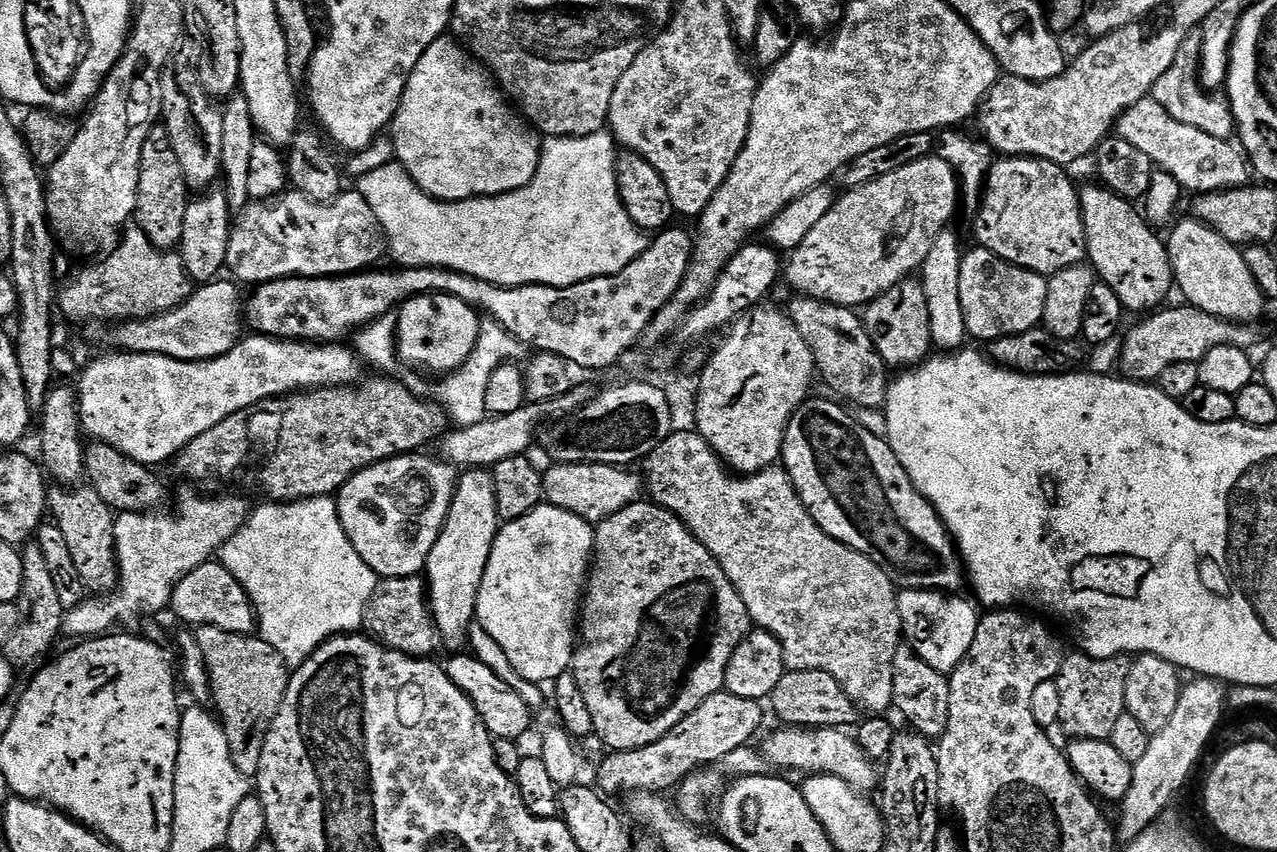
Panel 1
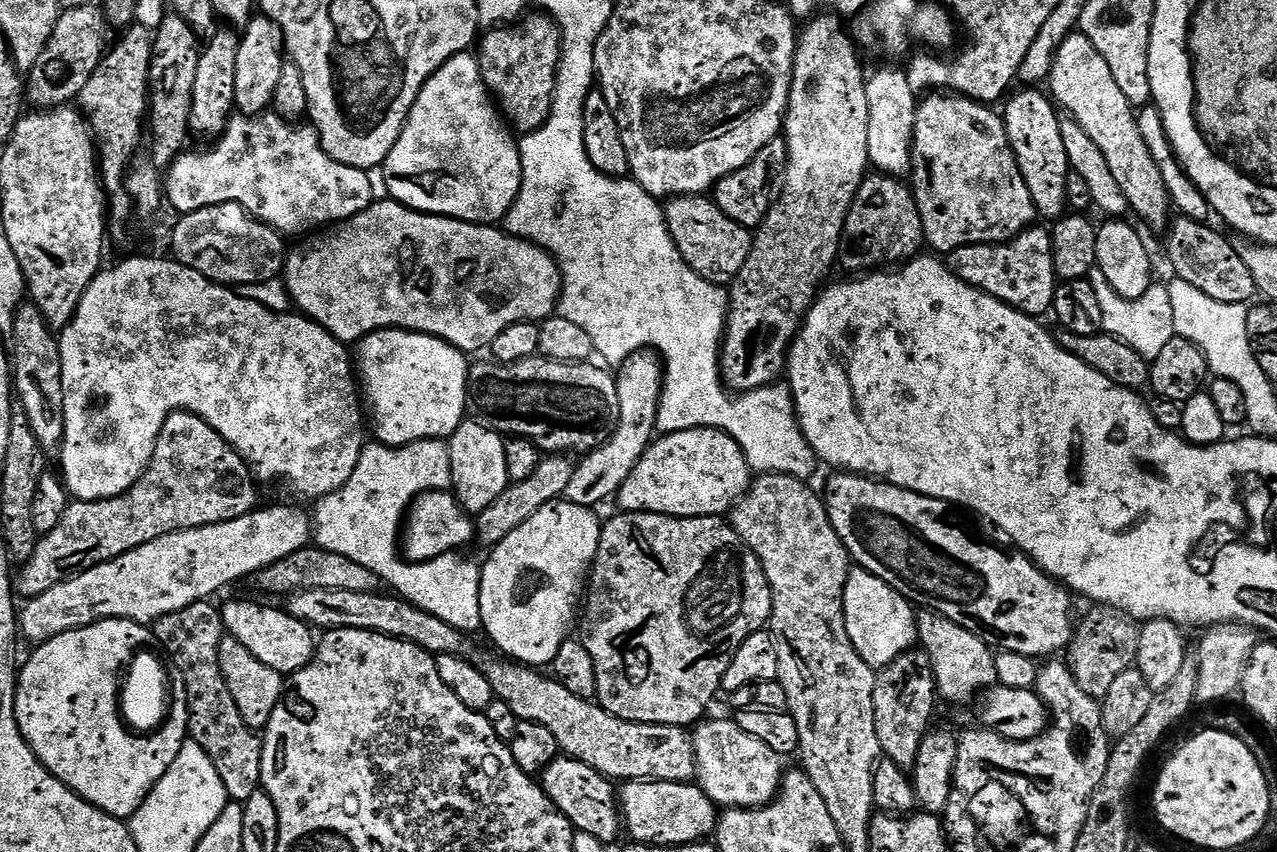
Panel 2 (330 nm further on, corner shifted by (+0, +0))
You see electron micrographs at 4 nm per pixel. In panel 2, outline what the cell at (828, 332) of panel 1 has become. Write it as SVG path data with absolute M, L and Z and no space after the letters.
M707 195L677 196L669 199L664 208L664 221L670 230L670 238L674 238L674 246L678 246L678 254L682 254L682 258L688 263L690 270L694 270L706 282L721 286L731 285L742 270L742 266L746 266L746 258L750 258L753 233L738 222L734 222L734 218L722 214L722 210L718 210L715 200Z

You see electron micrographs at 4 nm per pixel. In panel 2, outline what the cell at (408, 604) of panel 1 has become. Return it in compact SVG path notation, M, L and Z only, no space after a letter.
M564 454L545 455L530 478L517 484L509 483L508 488L502 490L502 494L498 494L498 498L494 498L494 502L490 502L490 506L486 506L486 510L475 517L474 532L478 540L487 546L498 545L506 534L514 534L514 530L518 530L526 518L534 518L542 506L561 499L566 486L570 486L570 478L574 478L576 473L576 464L568 460L571 459Z

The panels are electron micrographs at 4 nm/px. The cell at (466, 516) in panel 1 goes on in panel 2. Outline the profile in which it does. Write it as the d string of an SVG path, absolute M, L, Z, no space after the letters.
M465 422L447 441L452 459L452 486L456 501L469 514L479 514L509 486L506 474L505 437L485 424Z

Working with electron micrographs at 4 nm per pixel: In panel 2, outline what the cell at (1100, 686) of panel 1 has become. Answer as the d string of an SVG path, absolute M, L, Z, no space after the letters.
M1096 606L1091 610L1093 612L1081 624L1079 621L1075 629L1072 642L1066 649L1066 663L1078 686L1082 686L1090 698L1103 701L1114 681L1135 665L1141 625L1132 617L1112 608Z

